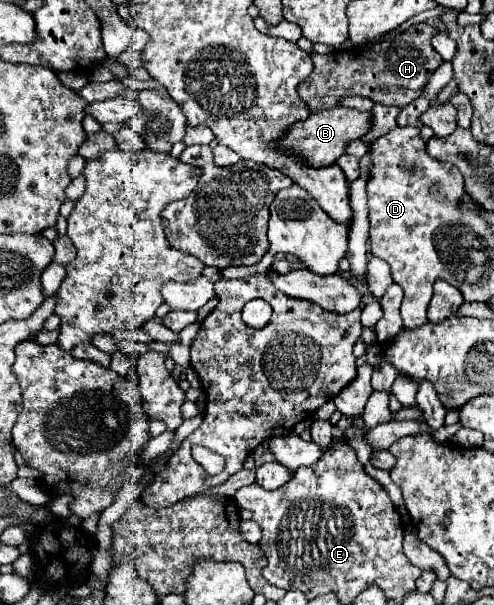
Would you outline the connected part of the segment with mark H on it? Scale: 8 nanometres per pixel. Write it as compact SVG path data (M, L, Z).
M420 22L412 24L390 40L374 42L366 48L354 46L352 50L338 50L330 56L312 54L314 72L298 86L298 94L312 112L334 108L346 96L364 96L378 104L402 108L422 94L430 76L444 62L432 46L434 34L440 32L434 26Z

